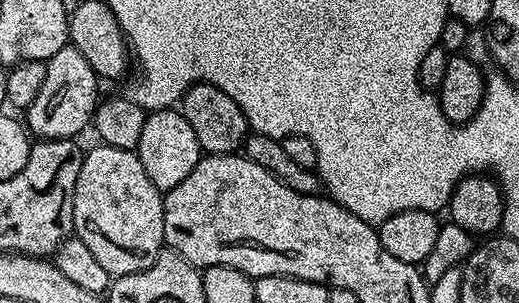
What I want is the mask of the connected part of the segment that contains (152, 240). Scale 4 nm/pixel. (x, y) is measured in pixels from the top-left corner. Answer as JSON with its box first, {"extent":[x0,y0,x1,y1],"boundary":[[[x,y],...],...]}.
{"extent":[73,144,165,276],"boundary":[[[97,144],[81,159],[79,180],[73,193],[73,234],[107,268],[111,276],[151,268],[165,246],[162,191],[151,184],[139,156],[131,150]]]}

